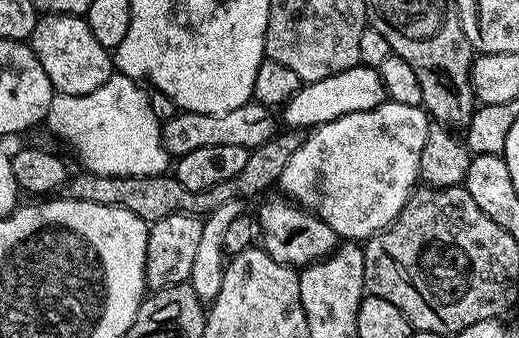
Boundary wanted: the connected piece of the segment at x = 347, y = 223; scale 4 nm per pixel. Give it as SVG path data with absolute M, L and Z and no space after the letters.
M384 102L378 108L371 110L363 110L359 113L344 114L342 117L335 118L326 124L314 127L312 131L304 137L302 144L295 153L291 154L290 160L286 164L279 179L279 188L286 197L292 198L302 208L309 212L315 213L323 222L327 222L327 226L331 226L331 230L335 230L335 234L345 242L364 242L371 236L388 228L392 224L395 217L401 213L403 206L413 195L419 184L421 171L419 170L419 158L423 154L423 142L427 142L429 130L431 127L431 117L424 107L421 106L403 106L402 104L394 104L392 102Z

